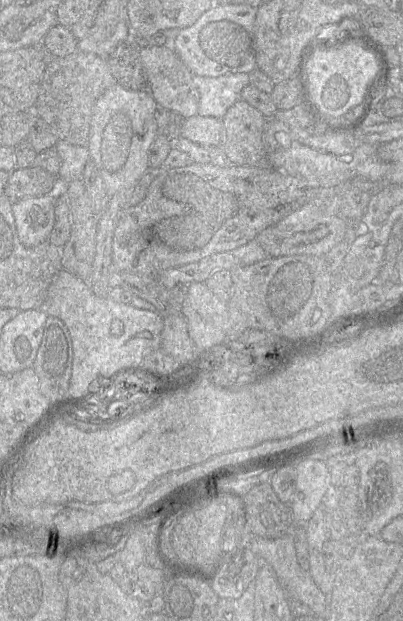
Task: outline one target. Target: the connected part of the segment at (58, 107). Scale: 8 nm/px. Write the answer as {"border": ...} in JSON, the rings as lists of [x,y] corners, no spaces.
{"border":[[[79,50],[66,56],[49,57],[32,111],[50,126],[58,140],[87,146],[95,100],[115,83],[104,57]]]}

